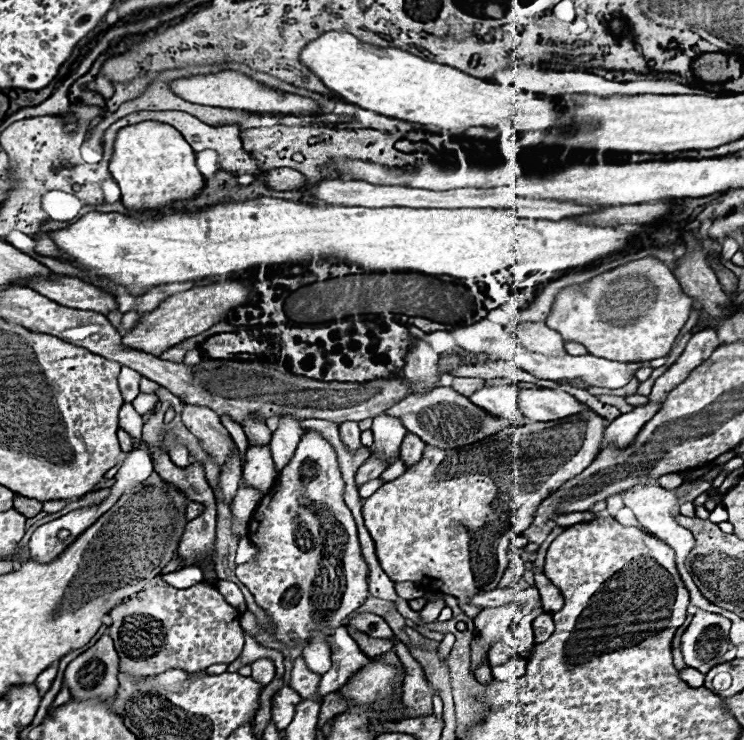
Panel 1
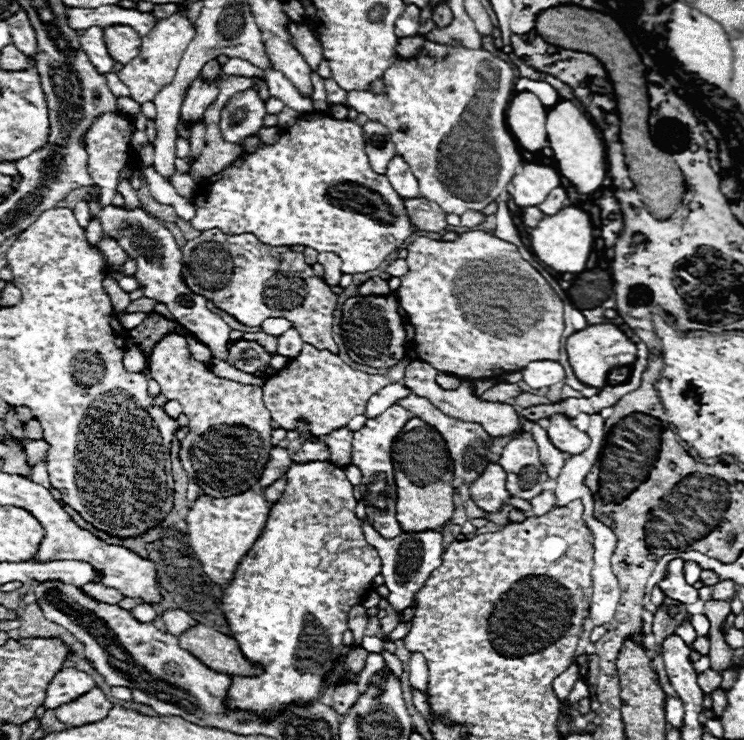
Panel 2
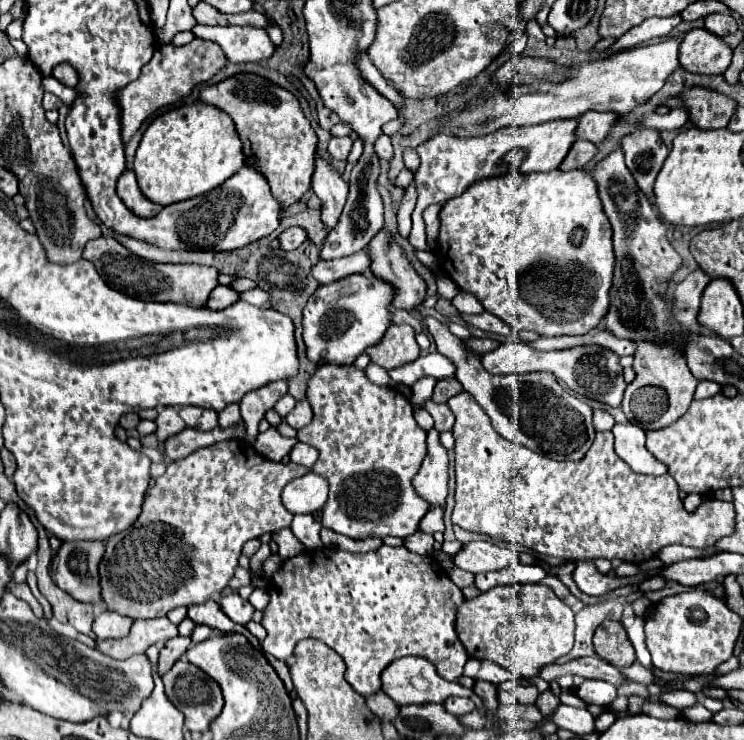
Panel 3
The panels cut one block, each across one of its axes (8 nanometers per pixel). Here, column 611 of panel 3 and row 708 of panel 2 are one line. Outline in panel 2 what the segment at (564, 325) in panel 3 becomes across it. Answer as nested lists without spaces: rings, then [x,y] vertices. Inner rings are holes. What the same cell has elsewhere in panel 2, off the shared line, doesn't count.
[[[310,462],[310,464],[292,464],[290,470],[286,472],[286,490],[282,494],[282,498],[272,504],[270,508],[270,522],[266,522],[266,530],[262,532],[262,538],[258,538],[258,542],[250,548],[250,554],[246,554],[246,558],[238,564],[238,570],[234,574],[234,580],[224,588],[224,596],[220,600],[222,604],[222,614],[232,630],[232,638],[238,642],[244,658],[248,658],[254,664],[262,666],[262,674],[260,676],[232,676],[232,684],[228,690],[228,698],[226,698],[226,708],[228,710],[246,710],[252,714],[258,714],[260,718],[274,718],[280,714],[280,710],[286,710],[286,706],[296,704],[296,706],[304,706],[306,702],[314,702],[320,700],[328,686],[324,684],[324,676],[334,668],[334,662],[342,656],[344,644],[342,644],[342,634],[348,630],[348,612],[352,606],[360,604],[362,598],[368,594],[368,590],[372,588],[374,576],[380,574],[380,558],[378,552],[366,542],[364,532],[362,532],[362,520],[356,518],[354,508],[356,508],[356,498],[354,498],[354,486],[348,482],[344,470],[332,462]]]

